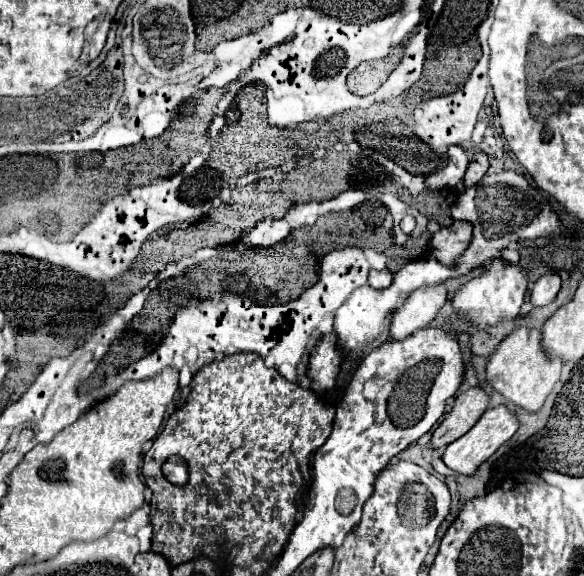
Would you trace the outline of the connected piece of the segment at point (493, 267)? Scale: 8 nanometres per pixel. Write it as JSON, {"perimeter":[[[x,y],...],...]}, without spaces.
{"perimeter":[[[494,260],[484,272],[464,284],[454,296],[454,308],[464,312],[474,326],[494,326],[500,318],[518,318],[524,294],[528,288],[528,274],[524,266],[512,266],[504,260]]]}

